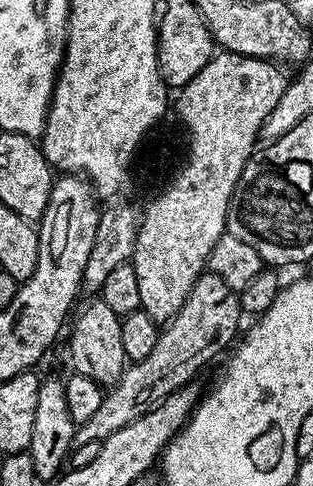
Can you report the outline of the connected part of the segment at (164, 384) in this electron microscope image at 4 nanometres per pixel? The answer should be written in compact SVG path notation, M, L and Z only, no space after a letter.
M209 271L201 273L188 299L184 299L184 307L180 307L172 320L161 326L156 347L152 347L148 359L127 364L120 380L109 386L94 416L77 426L75 446L93 441L102 442L126 424L140 419L178 388L193 382L202 365L208 364L221 349L226 351L231 348L232 342L239 336L238 324L242 320L244 314L238 302L238 293L228 287L228 283L220 279L220 275Z

